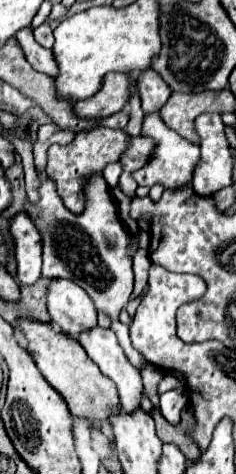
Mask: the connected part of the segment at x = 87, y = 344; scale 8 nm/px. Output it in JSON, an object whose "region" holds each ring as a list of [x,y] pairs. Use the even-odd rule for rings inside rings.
{"region":[[[90,329],[88,333],[80,335],[80,345],[100,367],[100,371],[116,383],[124,413],[134,413],[142,401],[142,377],[140,371],[124,357],[124,351],[118,345],[112,329]]]}

